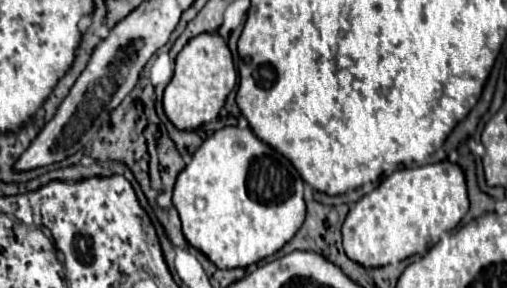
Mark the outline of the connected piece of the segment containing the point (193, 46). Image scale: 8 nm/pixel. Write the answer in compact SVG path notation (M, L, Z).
M205 32L203 36L191 38L179 56L175 58L175 76L165 88L163 108L167 118L181 130L195 130L201 124L217 118L225 104L227 94L237 84L237 70L233 64L233 54L225 40L217 32Z

